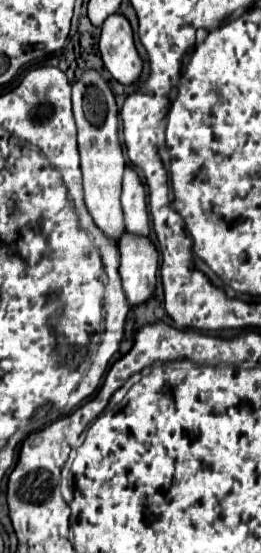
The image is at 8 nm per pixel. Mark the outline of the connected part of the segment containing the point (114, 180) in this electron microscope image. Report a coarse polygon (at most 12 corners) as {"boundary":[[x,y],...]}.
{"boundary":[[108,83],[72,85],[84,201],[118,245],[126,167]]}

